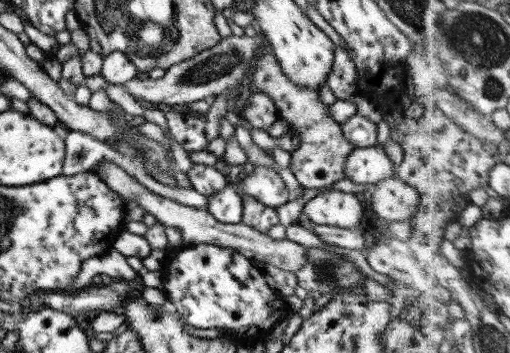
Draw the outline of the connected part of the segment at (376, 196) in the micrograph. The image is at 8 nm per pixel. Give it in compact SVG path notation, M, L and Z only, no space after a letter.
M396 175L372 184L371 207L383 220L400 222L411 219L420 204L420 193Z

